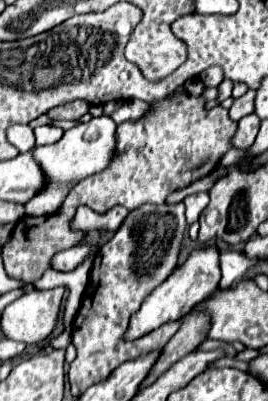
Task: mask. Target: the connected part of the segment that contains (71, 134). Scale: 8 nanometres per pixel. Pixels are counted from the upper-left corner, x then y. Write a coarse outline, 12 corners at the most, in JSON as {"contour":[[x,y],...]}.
{"contour":[[109,116],[35,146],[45,184],[25,214],[53,214],[77,182],[107,168]]}

